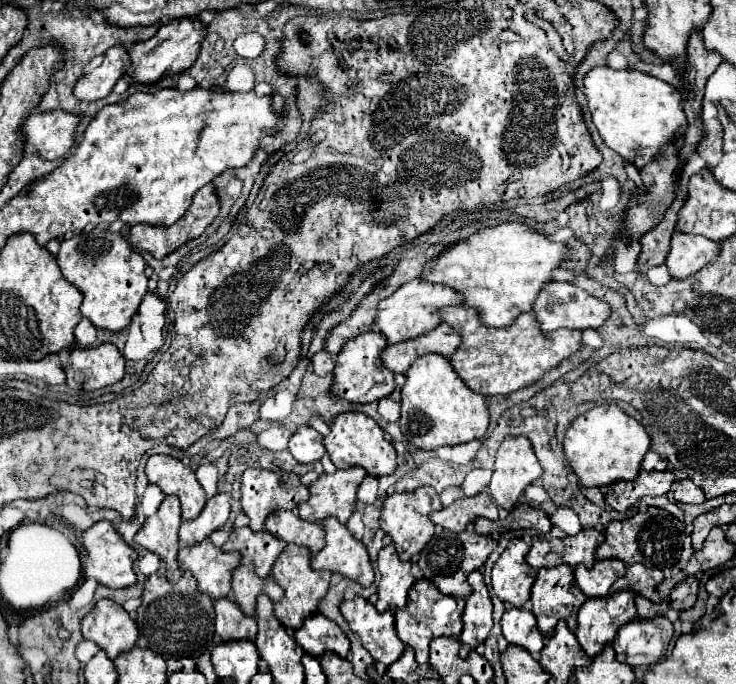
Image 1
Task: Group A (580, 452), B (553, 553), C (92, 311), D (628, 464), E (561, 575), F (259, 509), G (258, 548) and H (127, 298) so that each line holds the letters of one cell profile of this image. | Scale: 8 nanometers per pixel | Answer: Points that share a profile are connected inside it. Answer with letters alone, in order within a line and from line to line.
A D
B
C H
E
F
G

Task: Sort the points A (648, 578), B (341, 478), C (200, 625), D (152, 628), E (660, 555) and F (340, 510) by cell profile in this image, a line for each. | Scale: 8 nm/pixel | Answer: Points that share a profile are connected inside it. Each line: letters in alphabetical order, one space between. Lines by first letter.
A
B F
C D
E

